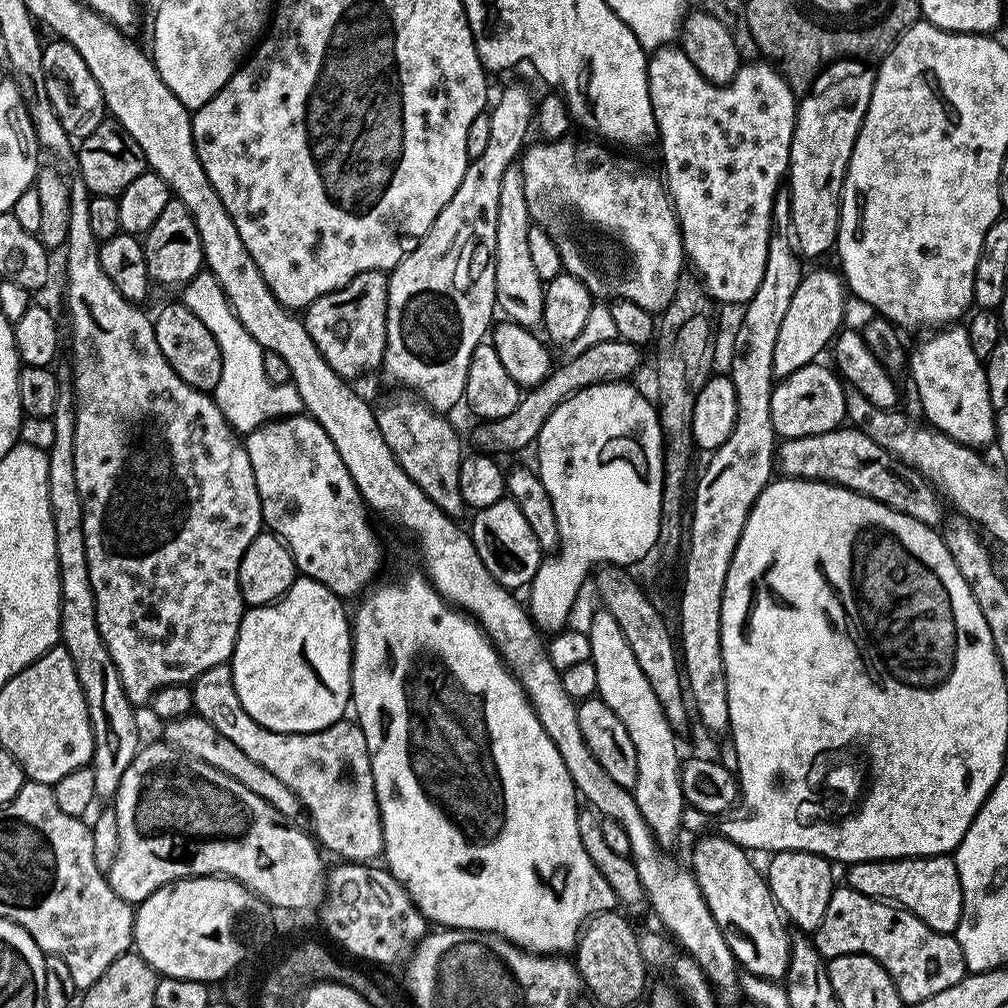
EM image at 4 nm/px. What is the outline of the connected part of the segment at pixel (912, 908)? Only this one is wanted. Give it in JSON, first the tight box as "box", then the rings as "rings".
{"box":[847,855,962,933],"rings":[[[951,855],[914,856],[907,860],[867,860],[847,865],[847,887],[871,900],[883,900],[914,914],[936,932],[955,933],[962,918],[962,882]]]}

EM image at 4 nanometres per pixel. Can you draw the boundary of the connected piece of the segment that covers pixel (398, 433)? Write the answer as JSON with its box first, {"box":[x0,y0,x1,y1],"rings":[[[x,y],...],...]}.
{"box":[375,390,466,517],"rings":[[[396,390],[393,396],[386,397],[384,405],[377,407],[375,413],[378,430],[382,430],[382,438],[386,438],[386,446],[390,446],[402,470],[414,478],[422,494],[426,494],[434,506],[441,508],[447,516],[459,517],[459,512],[466,508],[462,490],[458,490],[462,451],[460,436],[452,429],[449,417],[434,411],[423,399],[404,390]]]}

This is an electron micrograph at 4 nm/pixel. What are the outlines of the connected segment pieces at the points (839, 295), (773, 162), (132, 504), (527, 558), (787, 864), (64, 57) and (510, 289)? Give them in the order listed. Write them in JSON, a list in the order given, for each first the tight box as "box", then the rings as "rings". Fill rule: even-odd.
[{"box":[774,268,846,378],"rings":[[[816,268],[800,281],[794,298],[786,309],[786,318],[782,318],[782,327],[778,329],[778,339],[774,342],[774,377],[783,378],[802,370],[802,366],[819,361],[820,351],[827,349],[841,331],[844,320],[844,296],[846,285],[839,271],[828,268]]]},{"box":[648,46,797,305],"rings":[[[665,46],[657,48],[651,53],[648,62],[648,89],[650,90],[650,102],[656,115],[656,131],[658,133],[658,145],[664,155],[664,172],[662,179],[668,193],[668,199],[672,202],[672,209],[676,211],[676,221],[680,224],[680,237],[684,243],[684,254],[689,265],[696,267],[695,275],[704,286],[704,291],[712,297],[713,301],[724,304],[747,305],[750,298],[758,290],[762,282],[762,274],[766,274],[766,254],[768,243],[772,237],[772,207],[776,201],[776,193],[781,191],[782,181],[788,170],[788,155],[792,145],[792,135],[796,125],[797,97],[792,87],[784,81],[783,76],[771,63],[760,64],[745,63],[738,74],[728,84],[711,84],[706,77],[694,75],[696,67],[690,58],[679,47]]]},{"box":[63,180,264,706],"rings":[[[83,180],[71,181],[70,226],[68,243],[63,249],[64,280],[68,283],[68,328],[72,331],[72,385],[76,421],[74,422],[74,479],[78,481],[78,494],[82,498],[82,530],[86,538],[86,562],[90,566],[90,586],[96,599],[98,630],[110,650],[110,658],[120,675],[122,690],[133,706],[147,705],[158,690],[171,684],[191,685],[206,670],[231,661],[236,645],[236,635],[240,620],[244,617],[246,605],[240,593],[238,570],[246,546],[262,531],[264,515],[260,505],[258,486],[254,482],[254,466],[250,466],[250,454],[243,443],[234,435],[228,419],[220,413],[215,399],[209,393],[199,392],[188,386],[171,369],[170,363],[158,348],[152,329],[153,321],[139,304],[131,304],[122,294],[118,294],[114,282],[106,278],[102,270],[98,241],[90,230],[90,193]]]},{"box":[470,500,542,589],"rings":[[[499,500],[494,502],[494,506],[479,509],[473,516],[476,517],[470,523],[470,535],[474,550],[478,550],[478,558],[482,558],[486,570],[490,570],[490,574],[494,574],[494,578],[506,589],[527,589],[542,563],[542,553],[538,538],[534,538],[534,530],[530,530],[530,525],[526,523],[522,510],[518,510],[515,500]]]},{"box":[766,852,833,934],"rings":[[[778,852],[769,860],[772,861],[766,867],[766,879],[776,907],[793,929],[796,927],[804,934],[815,933],[826,914],[826,906],[830,906],[833,865],[825,856],[813,852]]]},{"box":[44,38,105,141],"rings":[[[56,38],[53,41],[53,44],[50,44],[50,42],[44,44],[44,81],[46,82],[46,90],[50,102],[68,135],[77,141],[81,141],[100,125],[101,120],[105,119],[104,95],[98,86],[98,82],[94,82],[94,74],[90,74],[86,62],[82,62],[82,54],[78,54],[78,50],[74,50],[74,46],[70,46],[62,39]]]},{"box":[494,167,544,329],"rings":[[[519,167],[502,174],[502,190],[498,190],[498,230],[496,231],[496,265],[494,286],[496,307],[507,319],[524,328],[535,329],[544,319],[544,285],[538,278],[530,255],[530,230],[533,228],[530,210],[526,210],[526,190]]]}]

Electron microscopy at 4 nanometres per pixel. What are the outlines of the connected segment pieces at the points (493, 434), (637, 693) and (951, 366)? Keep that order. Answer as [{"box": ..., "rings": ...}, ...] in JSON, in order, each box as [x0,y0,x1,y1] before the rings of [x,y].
[{"box":[472,338,641,454],"rings":[[[619,338],[600,341],[589,349],[576,355],[569,355],[564,365],[553,369],[537,388],[525,391],[521,395],[518,406],[506,414],[501,420],[485,420],[477,423],[472,432],[472,448],[485,454],[501,454],[500,452],[520,452],[523,448],[531,449],[540,436],[542,426],[566,398],[570,398],[578,390],[589,388],[595,384],[605,384],[611,380],[627,381],[628,376],[640,364],[641,345],[631,344]]]},{"box":[586,610,686,846],"rings":[[[607,610],[599,611],[586,625],[591,662],[598,674],[598,699],[606,702],[606,706],[618,714],[622,726],[626,726],[630,734],[630,742],[634,742],[634,754],[638,754],[638,778],[630,791],[656,841],[661,846],[668,846],[675,842],[676,835],[681,835],[683,810],[686,807],[680,785],[682,755],[676,749],[678,736],[672,731],[670,722],[666,722],[666,714],[662,714],[662,706],[654,690],[650,690],[650,682],[646,682],[642,666],[638,666],[638,658],[634,658],[634,650],[630,650],[630,642],[626,642],[622,626],[614,622],[614,614]]]},{"box":[908,326,997,450],"rings":[[[945,326],[925,342],[921,348],[911,349],[908,372],[920,399],[923,419],[942,434],[977,450],[984,450],[997,439],[997,409],[990,402],[986,374],[974,346],[970,346],[967,327]]]}]

